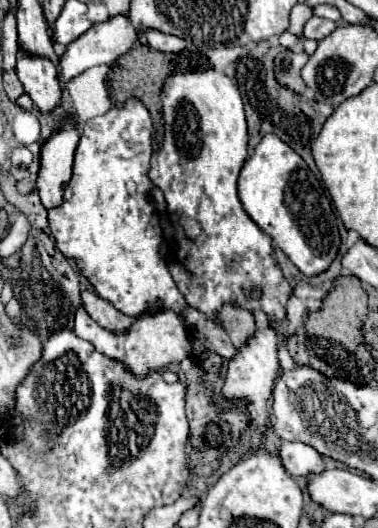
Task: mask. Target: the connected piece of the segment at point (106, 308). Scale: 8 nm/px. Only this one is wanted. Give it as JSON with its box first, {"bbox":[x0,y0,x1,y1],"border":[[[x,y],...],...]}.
{"bbox":[81,291,133,329],"border":[[[81,291],[81,301],[89,317],[105,329],[127,329],[129,321],[133,321],[129,315],[115,309],[113,303],[101,299],[95,291]]]}

